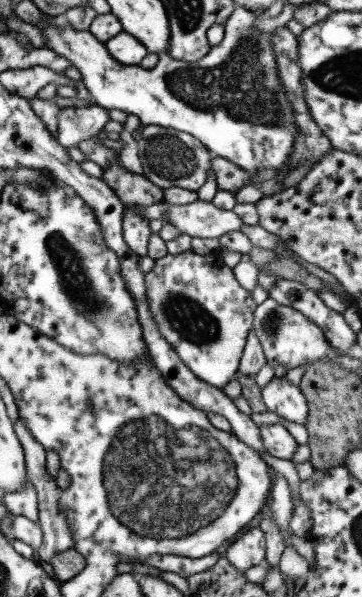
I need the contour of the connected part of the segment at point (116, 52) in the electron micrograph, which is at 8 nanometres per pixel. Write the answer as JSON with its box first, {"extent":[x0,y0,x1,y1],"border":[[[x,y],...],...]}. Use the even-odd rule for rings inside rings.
{"extent":[104,31,148,66],"border":[[[126,31],[114,35],[104,44],[115,61],[127,66],[139,66],[141,59],[148,53],[143,42]]]}

